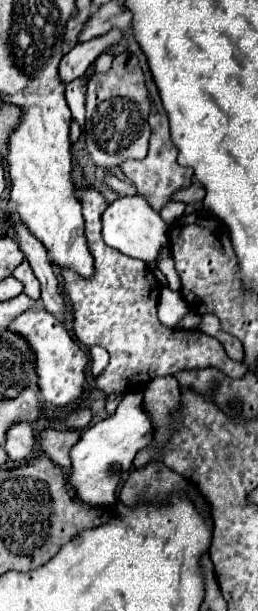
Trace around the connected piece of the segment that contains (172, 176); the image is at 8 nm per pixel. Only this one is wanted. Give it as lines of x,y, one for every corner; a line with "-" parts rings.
150,114
148,124
150,124
150,130
152,130
148,156
144,160
126,160
126,162
120,164
120,170
126,174
126,178
132,180
132,184
138,190
138,194
144,194
144,198
150,202
150,206
160,210
164,204
170,202
170,196
178,188
190,186
192,172
190,172
190,168
184,168
184,166
180,166
176,162
176,146
170,140
168,116
166,114

